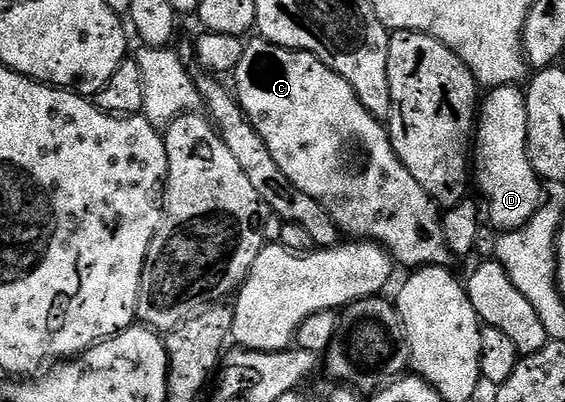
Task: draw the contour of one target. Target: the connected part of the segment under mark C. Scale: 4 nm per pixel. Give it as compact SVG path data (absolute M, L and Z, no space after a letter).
M263 38L249 39L244 46L242 62L234 73L234 95L250 122L262 134L262 142L270 149L282 174L310 194L330 214L341 233L352 238L367 238L385 248L397 265L409 264L415 270L421 266L444 266L450 260L446 238L443 237L441 209L436 201L418 186L414 174L402 166L388 137L387 127L354 94L350 82L309 52L280 48Z

